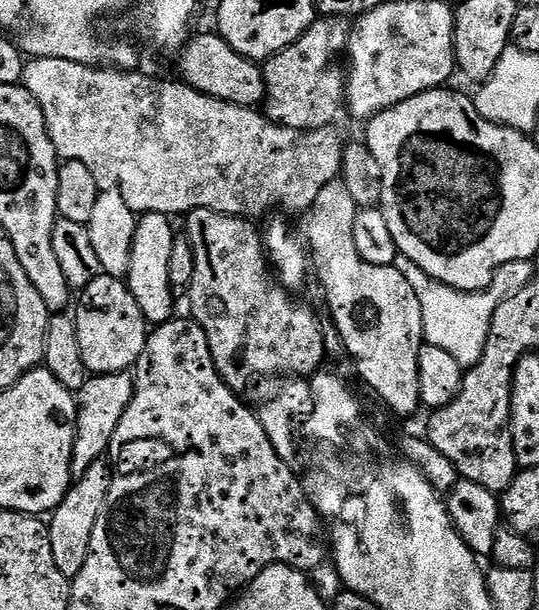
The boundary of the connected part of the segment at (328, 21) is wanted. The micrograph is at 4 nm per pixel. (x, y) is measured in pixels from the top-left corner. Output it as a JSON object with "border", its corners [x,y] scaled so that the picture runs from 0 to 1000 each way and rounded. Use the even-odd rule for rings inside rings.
{"border":[[[588,26],[586,36],[562,54],[538,77],[516,84],[506,93],[488,102],[490,157],[494,161],[494,189],[516,205],[540,211],[605,211],[642,172],[642,107],[646,57],[649,41],[635,28]]]}

